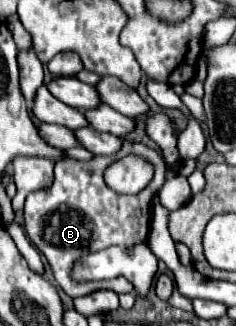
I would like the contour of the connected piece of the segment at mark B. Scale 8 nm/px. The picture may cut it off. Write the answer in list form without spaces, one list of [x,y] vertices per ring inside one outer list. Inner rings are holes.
[[[120,137],[122,147],[116,151],[116,155],[100,155],[92,157],[90,161],[78,161],[64,157],[56,161],[54,169],[54,183],[44,191],[32,191],[26,197],[24,205],[24,219],[26,219],[26,233],[28,239],[42,251],[42,255],[48,259],[50,269],[58,281],[58,285],[64,289],[70,297],[84,297],[96,291],[114,291],[118,295],[130,293],[134,287],[126,277],[118,277],[114,281],[100,281],[100,283],[84,283],[78,285],[68,277],[68,271],[72,263],[90,251],[100,251],[112,245],[118,245],[122,249],[130,249],[138,243],[148,241],[150,231],[150,203],[160,193],[164,181],[166,181],[166,165],[162,155],[136,141],[128,141],[126,137]],[[118,153],[124,157],[126,153],[142,153],[152,165],[154,165],[154,181],[148,185],[148,189],[142,191],[138,197],[118,197],[116,193],[110,193],[102,181],[102,169],[110,161],[118,159]]]

